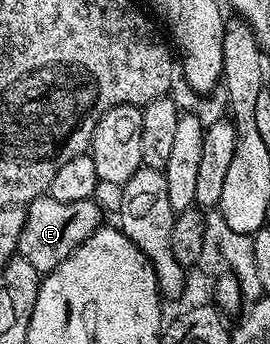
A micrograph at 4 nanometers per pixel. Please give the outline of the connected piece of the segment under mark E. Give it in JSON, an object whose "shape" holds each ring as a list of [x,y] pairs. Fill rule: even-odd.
{"shape":[[[49,194],[40,195],[25,207],[25,224],[17,246],[20,258],[31,261],[38,273],[54,271],[75,249],[79,249],[102,226],[103,210],[94,198],[83,201],[55,201]]]}

